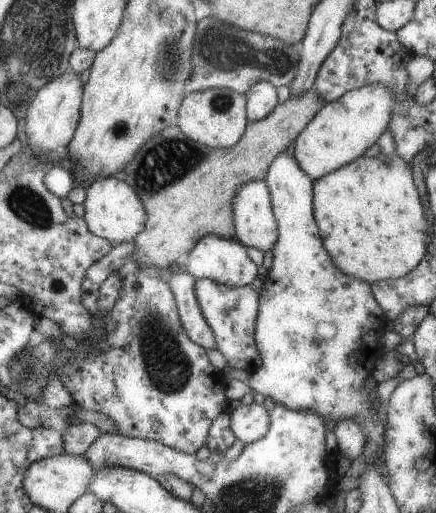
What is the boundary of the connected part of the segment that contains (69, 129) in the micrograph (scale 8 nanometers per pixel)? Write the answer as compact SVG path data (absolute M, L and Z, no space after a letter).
M72 71L56 77L45 84L35 94L25 116L25 133L27 133L27 148L35 154L49 153L60 147L67 147L71 142L80 120L82 97L84 94L84 76Z

